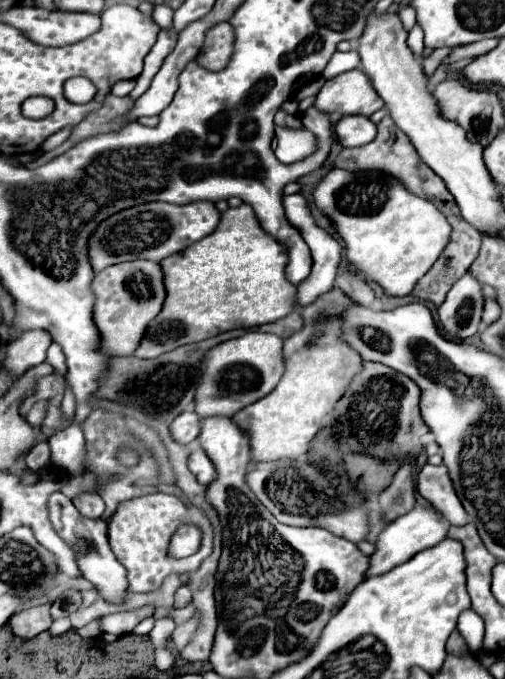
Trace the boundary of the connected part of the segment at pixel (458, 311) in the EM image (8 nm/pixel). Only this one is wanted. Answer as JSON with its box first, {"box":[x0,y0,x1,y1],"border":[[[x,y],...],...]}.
{"box":[439,271,485,341],"border":[[[467,271],[447,293],[445,303],[439,307],[443,331],[453,341],[465,341],[479,331],[485,297],[481,283]]]}

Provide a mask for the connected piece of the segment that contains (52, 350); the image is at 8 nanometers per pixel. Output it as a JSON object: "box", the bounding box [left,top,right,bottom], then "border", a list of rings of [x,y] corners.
{"box":[46,343,67,375],"border":[[[52,343],[47,350],[46,361],[47,363],[51,363],[55,367],[55,371],[61,373],[61,375],[67,371],[67,367],[65,367],[65,355],[63,355],[61,347],[56,343]]]}

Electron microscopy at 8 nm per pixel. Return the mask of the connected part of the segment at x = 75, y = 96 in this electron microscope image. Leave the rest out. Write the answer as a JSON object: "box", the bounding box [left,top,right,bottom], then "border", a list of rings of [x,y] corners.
{"box":[65,77,97,105],"border":[[[73,77],[65,83],[65,99],[77,105],[89,103],[97,93],[97,87],[85,77]]]}

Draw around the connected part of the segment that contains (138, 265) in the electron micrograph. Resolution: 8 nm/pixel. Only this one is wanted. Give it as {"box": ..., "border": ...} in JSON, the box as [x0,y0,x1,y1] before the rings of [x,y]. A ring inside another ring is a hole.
{"box":[93,259,165,357],"border":[[[143,259],[111,265],[95,275],[93,291],[97,295],[95,323],[103,337],[103,351],[111,357],[133,355],[145,335],[147,325],[159,315],[165,301],[161,265]]]}

